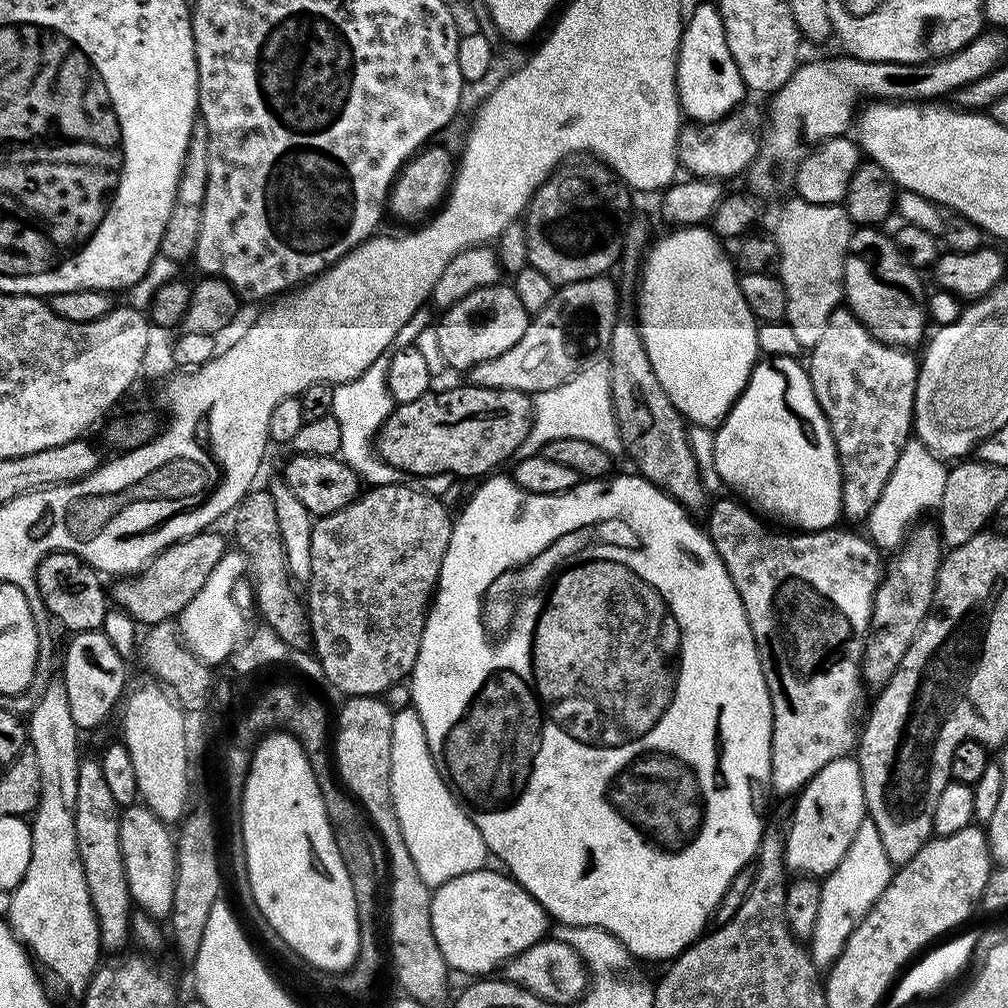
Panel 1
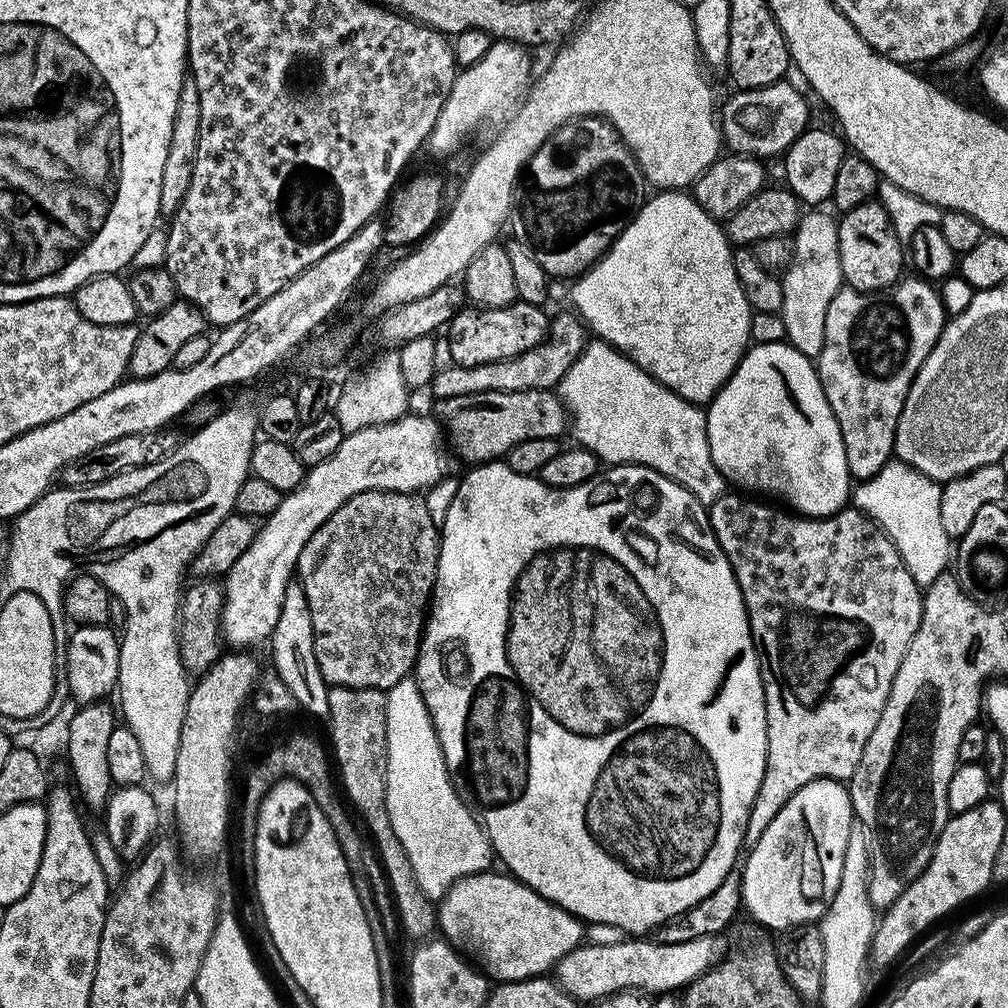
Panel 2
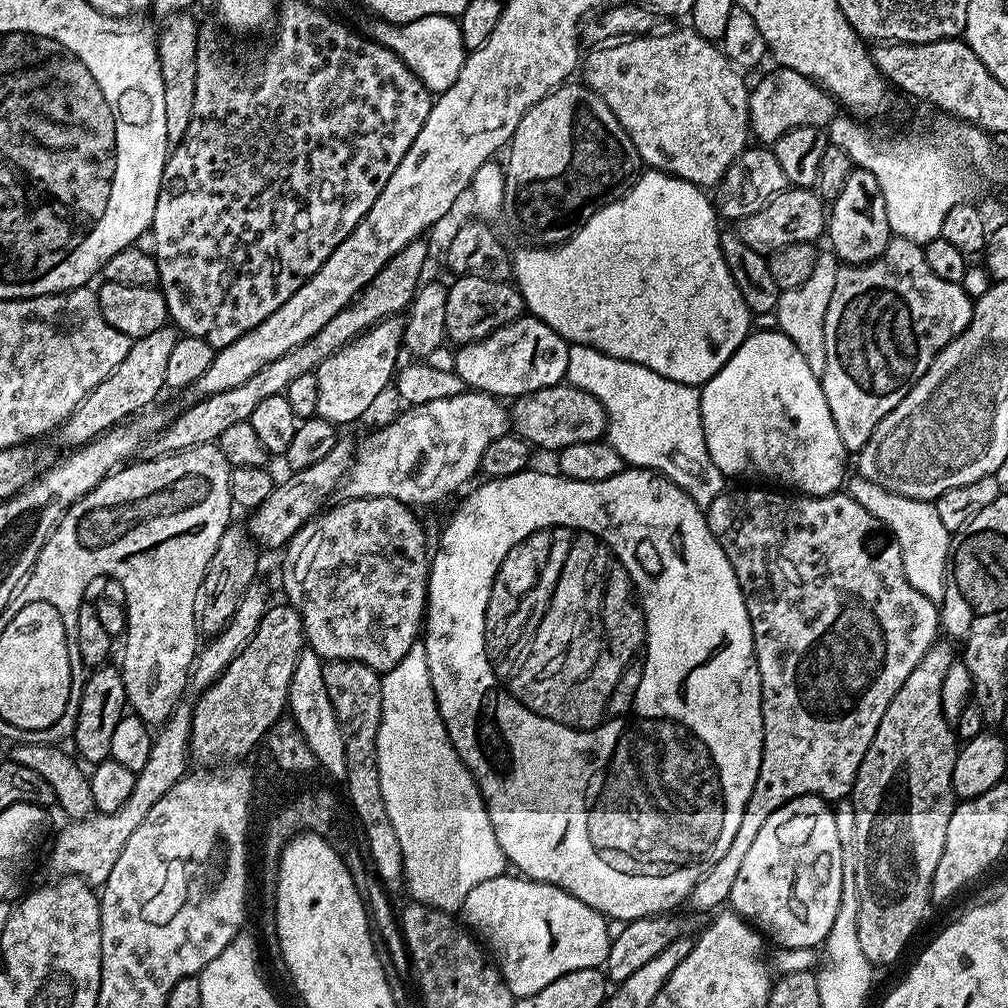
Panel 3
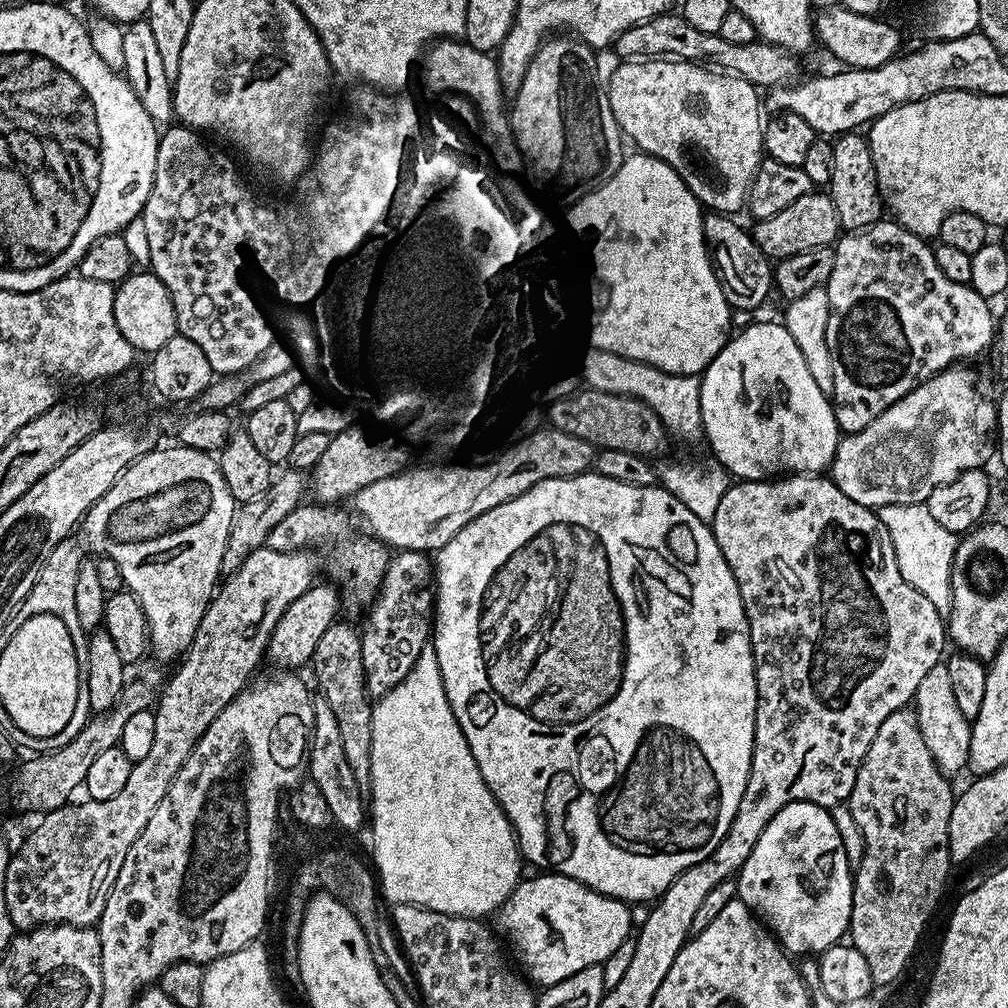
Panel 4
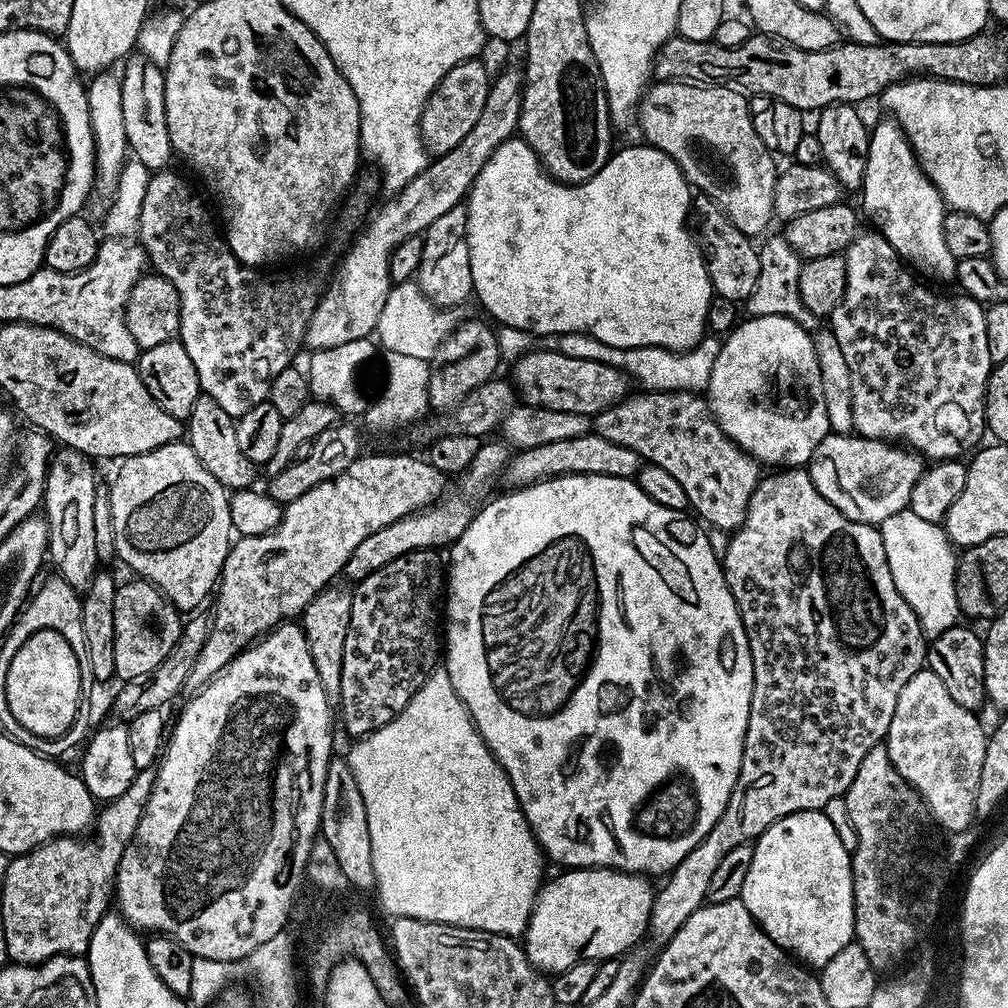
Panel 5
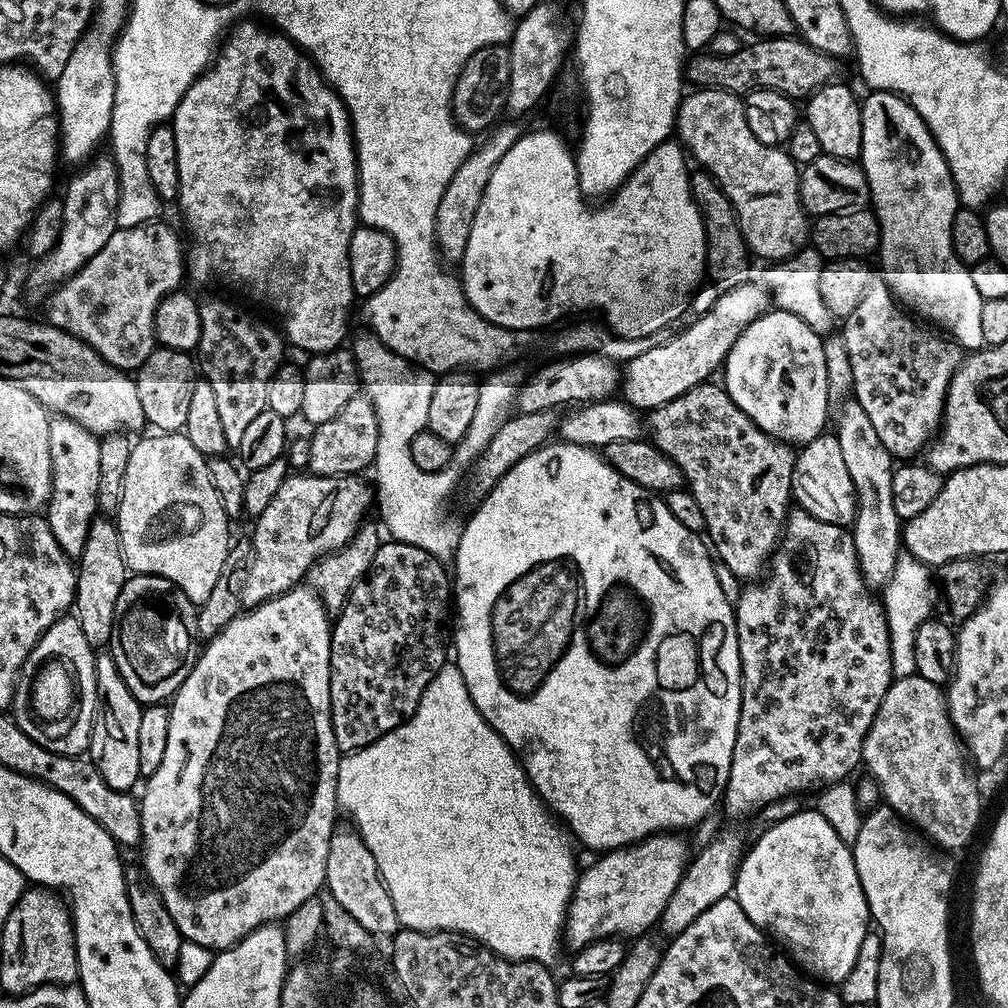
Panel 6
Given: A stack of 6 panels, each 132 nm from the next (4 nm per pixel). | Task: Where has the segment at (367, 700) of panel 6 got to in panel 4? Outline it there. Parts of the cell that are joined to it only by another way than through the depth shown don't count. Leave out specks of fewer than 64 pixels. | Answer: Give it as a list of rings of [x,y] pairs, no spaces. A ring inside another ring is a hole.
[[[397,551],[389,561],[388,569],[380,583],[380,593],[367,613],[368,621],[360,632],[360,645],[362,646],[362,666],[364,667],[364,685],[368,688],[368,695],[372,698],[385,696],[398,682],[410,674],[414,662],[422,654],[422,650],[429,647],[430,633],[434,628],[434,605],[436,603],[436,574],[434,560],[427,552]]]

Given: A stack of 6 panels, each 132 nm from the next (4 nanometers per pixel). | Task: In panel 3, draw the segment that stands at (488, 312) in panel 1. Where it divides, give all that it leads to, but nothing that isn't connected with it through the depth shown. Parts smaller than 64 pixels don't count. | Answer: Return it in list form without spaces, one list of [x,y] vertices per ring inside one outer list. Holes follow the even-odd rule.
[[[525,314],[486,338],[455,349],[455,373],[472,390],[497,398],[515,398],[561,383],[568,374],[570,344],[537,316]]]

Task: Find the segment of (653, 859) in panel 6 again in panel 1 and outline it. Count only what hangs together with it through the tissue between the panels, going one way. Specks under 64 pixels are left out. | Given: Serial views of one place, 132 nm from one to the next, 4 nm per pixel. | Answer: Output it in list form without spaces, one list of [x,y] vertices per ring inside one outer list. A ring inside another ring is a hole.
[[[481,870],[450,878],[432,894],[432,929],[442,950],[442,958],[453,973],[465,972],[468,978],[484,978],[510,958],[522,954],[539,940],[550,928],[550,920],[539,902],[511,876],[500,872]]]

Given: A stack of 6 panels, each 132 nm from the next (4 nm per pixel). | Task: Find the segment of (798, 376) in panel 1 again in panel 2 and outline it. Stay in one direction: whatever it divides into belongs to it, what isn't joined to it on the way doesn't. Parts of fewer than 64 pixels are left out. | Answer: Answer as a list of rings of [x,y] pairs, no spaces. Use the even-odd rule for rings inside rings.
[[[753,343],[740,359],[731,378],[712,397],[706,415],[710,454],[714,458],[714,466],[718,466],[729,485],[737,484],[740,487],[737,489],[764,498],[777,496],[789,504],[785,505],[793,513],[809,518],[833,516],[849,503],[846,446],[842,442],[838,422],[830,410],[830,402],[826,402],[826,394],[820,385],[820,373],[816,371],[813,361],[791,344]]]

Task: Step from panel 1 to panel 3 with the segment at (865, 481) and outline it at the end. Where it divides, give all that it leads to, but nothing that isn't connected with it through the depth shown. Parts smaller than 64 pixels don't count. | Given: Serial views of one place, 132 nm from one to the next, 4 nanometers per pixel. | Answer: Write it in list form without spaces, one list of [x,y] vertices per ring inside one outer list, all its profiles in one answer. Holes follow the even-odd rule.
[[[899,238],[889,240],[884,253],[877,260],[872,260],[868,264],[844,264],[837,267],[836,277],[834,278],[834,294],[830,298],[830,306],[826,310],[826,322],[824,323],[824,329],[826,330],[826,362],[820,376],[820,385],[826,398],[826,406],[830,406],[830,414],[834,418],[838,438],[842,438],[845,453],[859,454],[862,446],[866,446],[866,442],[870,442],[870,434],[874,434],[878,422],[882,422],[882,418],[886,418],[886,414],[890,414],[890,410],[894,410],[894,406],[898,406],[898,402],[902,402],[902,398],[906,398],[906,394],[910,394],[916,380],[922,378],[922,374],[926,374],[926,370],[934,362],[936,355],[950,341],[958,338],[958,334],[962,334],[962,330],[966,330],[966,326],[972,317],[973,303],[974,300],[963,291],[961,285],[954,282],[942,282],[942,278],[938,278],[938,274],[934,274],[930,270],[923,247],[909,240]]]

